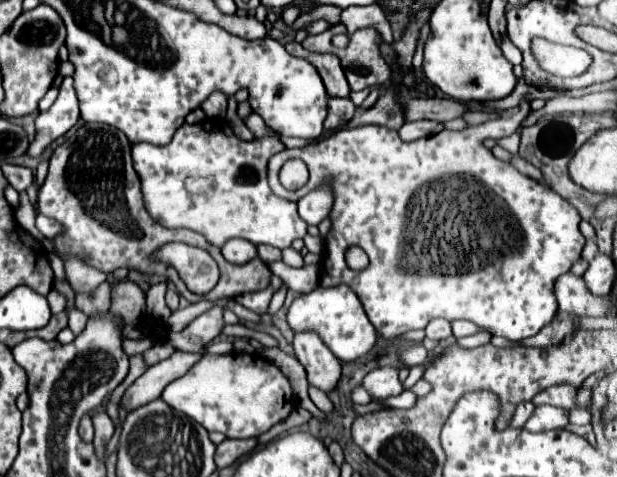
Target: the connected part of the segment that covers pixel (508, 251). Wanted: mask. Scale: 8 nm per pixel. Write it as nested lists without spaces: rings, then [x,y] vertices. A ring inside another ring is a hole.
[[[479,124],[479,126],[469,126],[469,128],[461,130],[461,132],[443,130],[443,132],[435,134],[435,136],[429,136],[429,138],[419,138],[419,140],[413,140],[413,142],[401,142],[401,138],[399,138],[399,134],[395,130],[389,130],[389,128],[383,128],[383,126],[359,126],[359,128],[345,128],[345,130],[333,132],[329,138],[323,138],[317,144],[311,144],[311,146],[301,148],[301,150],[287,150],[285,148],[283,152],[275,154],[269,160],[269,166],[267,166],[269,174],[267,176],[269,176],[271,190],[277,196],[287,198],[291,202],[297,202],[301,196],[305,196],[307,192],[319,188],[321,184],[331,184],[335,204],[333,204],[333,210],[331,210],[329,218],[331,218],[333,226],[331,226],[327,238],[325,238],[327,250],[325,250],[325,262],[321,264],[321,286],[347,284],[349,288],[353,288],[353,292],[359,296],[371,324],[375,326],[375,330],[383,338],[393,338],[393,336],[399,336],[399,334],[405,334],[405,332],[411,332],[411,330],[425,328],[433,318],[445,318],[449,322],[453,322],[457,318],[463,318],[463,320],[475,322],[481,328],[487,328],[493,336],[503,336],[507,340],[519,342],[519,340],[535,336],[545,324],[549,324],[553,320],[553,316],[557,312],[557,300],[555,300],[555,294],[553,294],[553,284],[561,274],[571,270],[573,262],[581,256],[581,250],[585,246],[585,236],[579,230],[581,216],[557,192],[545,188],[543,184],[531,180],[529,176],[521,174],[513,164],[497,160],[493,156],[493,152],[487,150],[481,144],[483,138],[479,138],[479,136],[483,132],[485,132],[483,124]],[[291,158],[301,158],[309,166],[309,172],[311,172],[309,182],[299,190],[285,190],[281,186],[281,182],[279,182],[279,170]],[[349,246],[361,246],[367,252],[369,266],[365,268],[365,272],[351,272],[351,268],[345,264],[345,252],[347,252]]]

